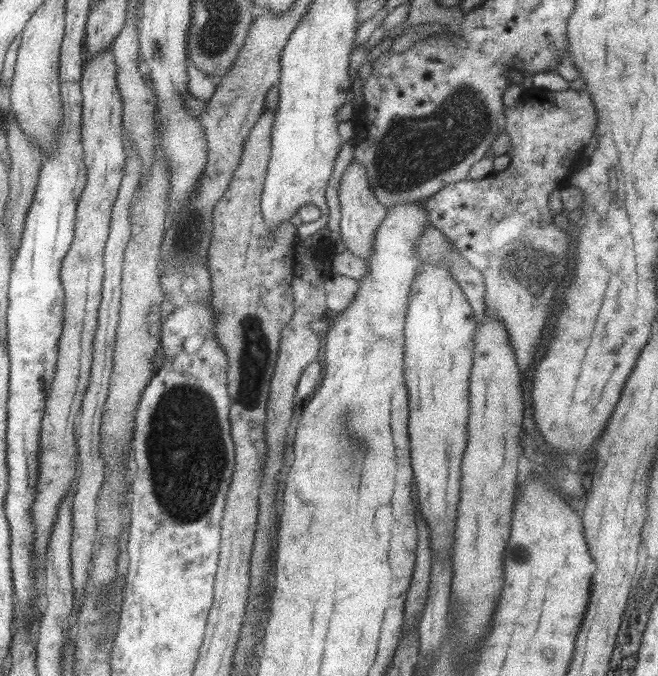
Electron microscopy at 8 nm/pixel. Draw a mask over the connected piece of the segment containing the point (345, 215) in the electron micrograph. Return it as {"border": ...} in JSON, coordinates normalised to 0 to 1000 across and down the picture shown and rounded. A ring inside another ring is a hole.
{"border":[[[535,237],[524,250],[518,260],[514,291],[518,311],[515,333],[526,367],[538,379],[544,379],[550,385],[559,385],[562,376],[565,376],[565,370],[568,370],[568,362],[565,361],[571,355],[573,342],[584,327],[584,320],[590,317],[590,309],[581,300],[574,299],[574,294],[568,290],[562,272],[559,272],[556,249],[547,240]]]}

